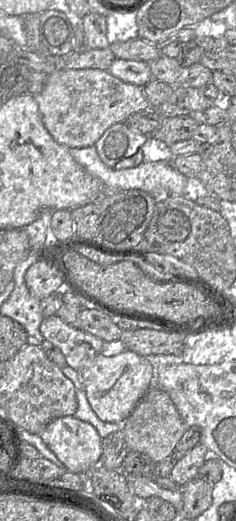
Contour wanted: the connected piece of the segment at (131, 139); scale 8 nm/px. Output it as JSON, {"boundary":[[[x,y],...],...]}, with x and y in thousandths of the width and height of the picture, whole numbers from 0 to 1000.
{"boundary":[[[534,236],[462,244],[407,271],[411,294],[453,319],[517,326],[568,322],[606,311],[606,278],[627,259],[572,253]]]}

